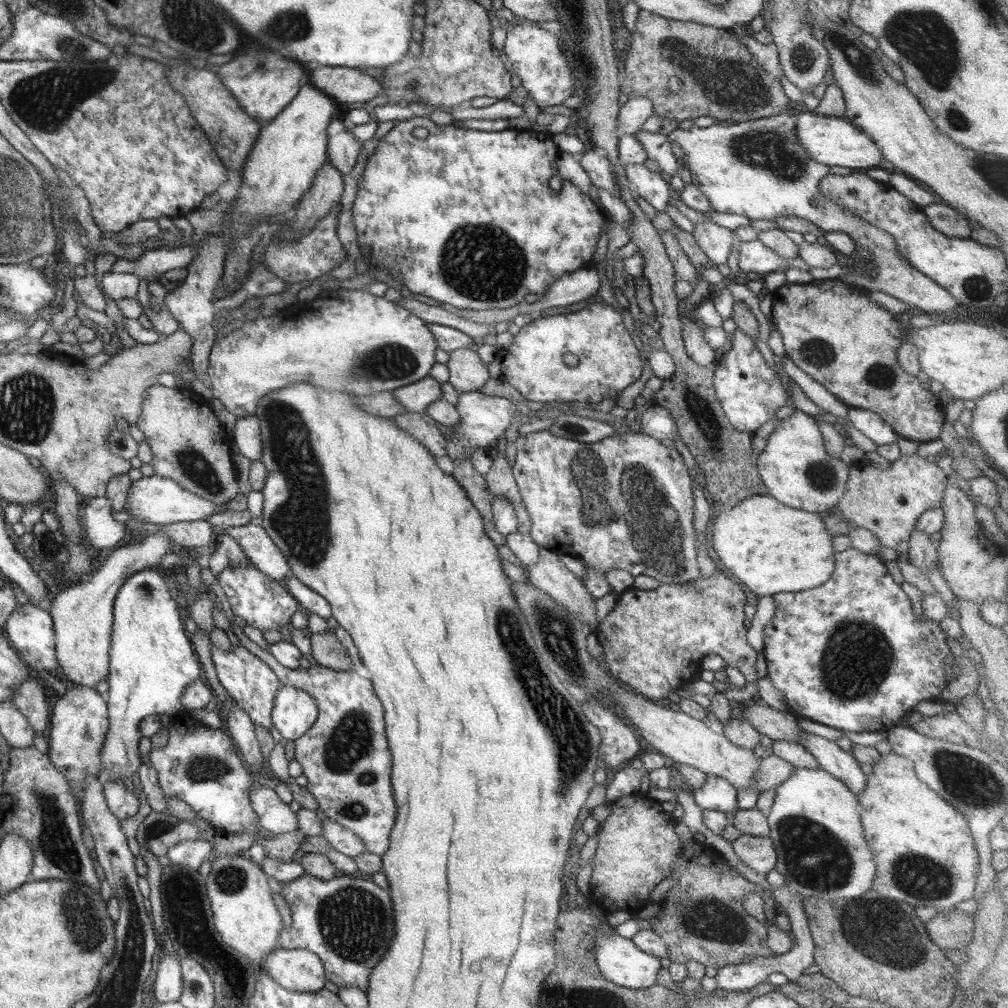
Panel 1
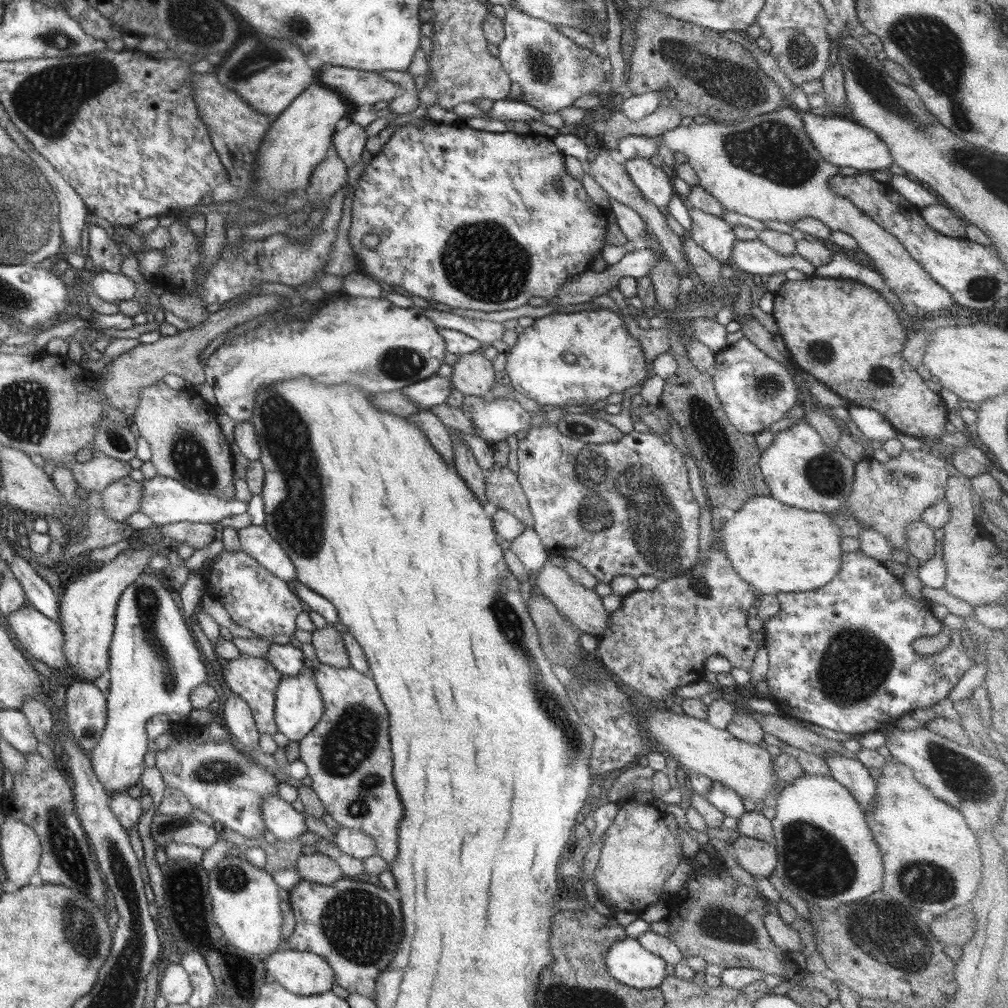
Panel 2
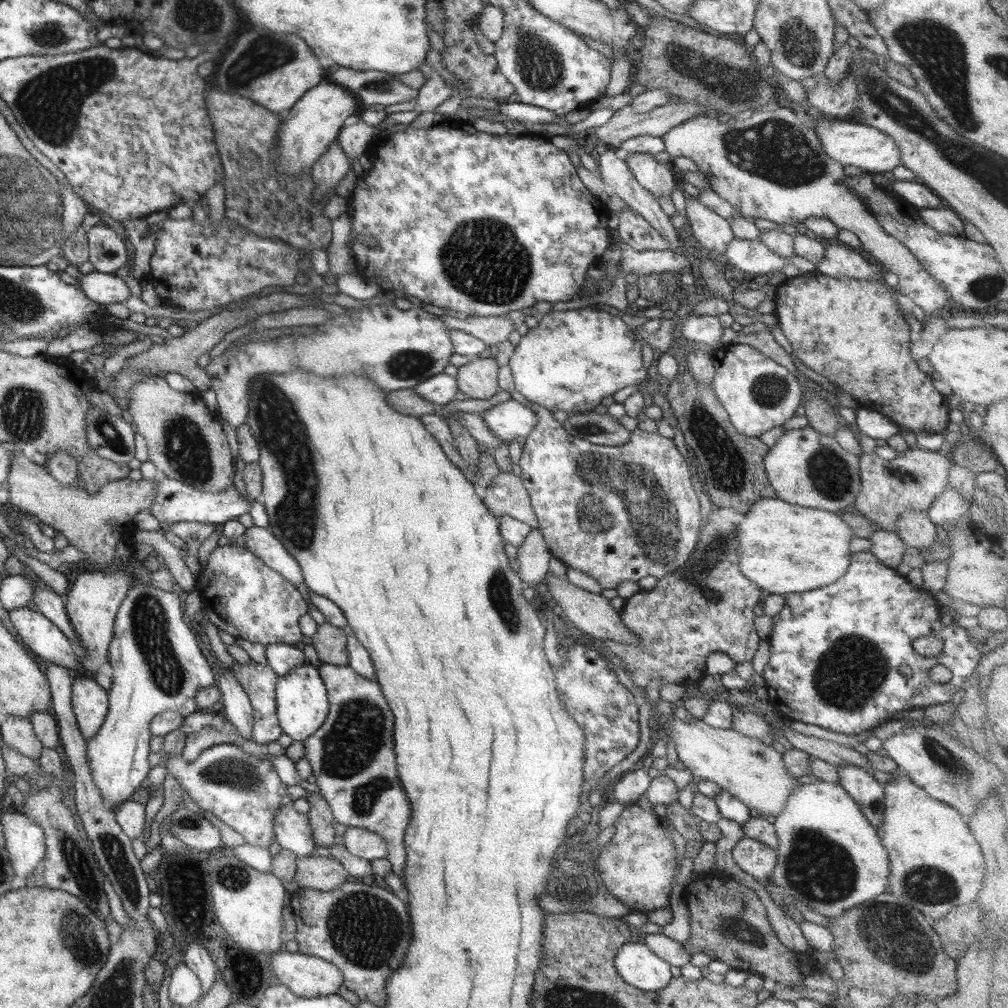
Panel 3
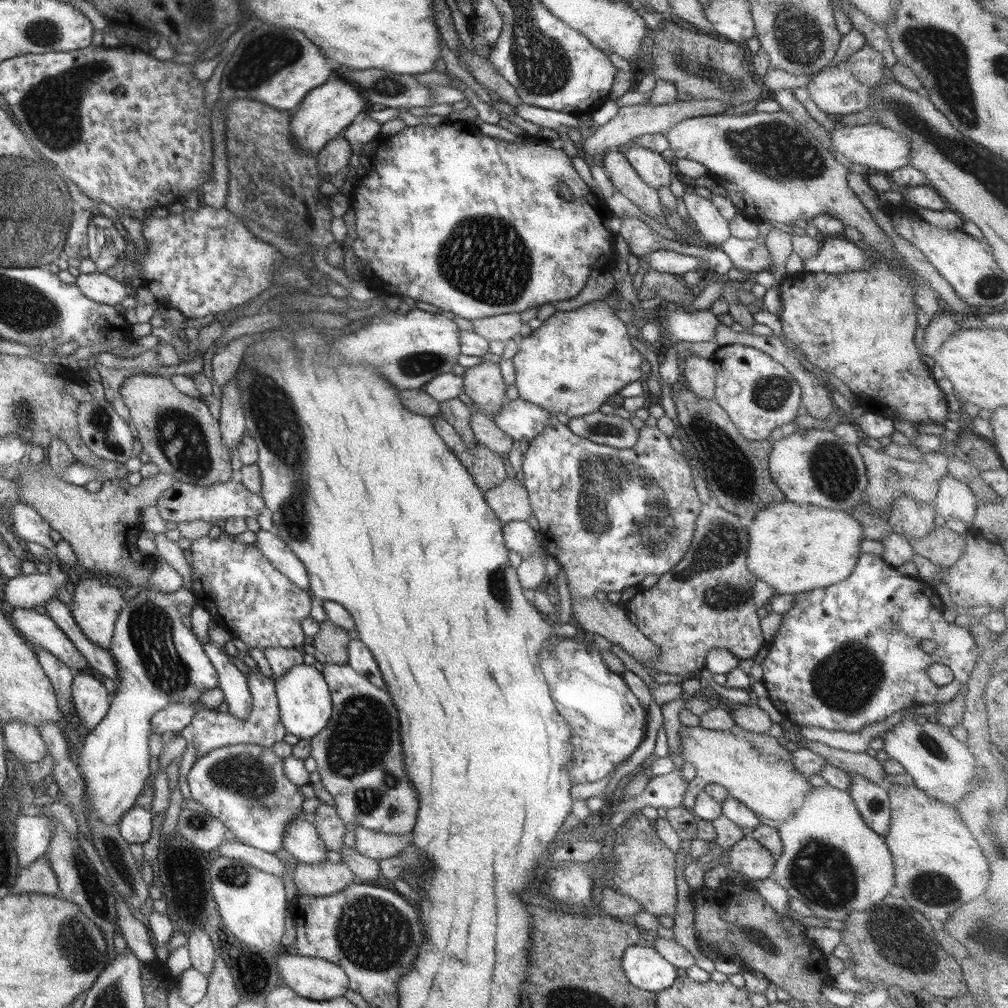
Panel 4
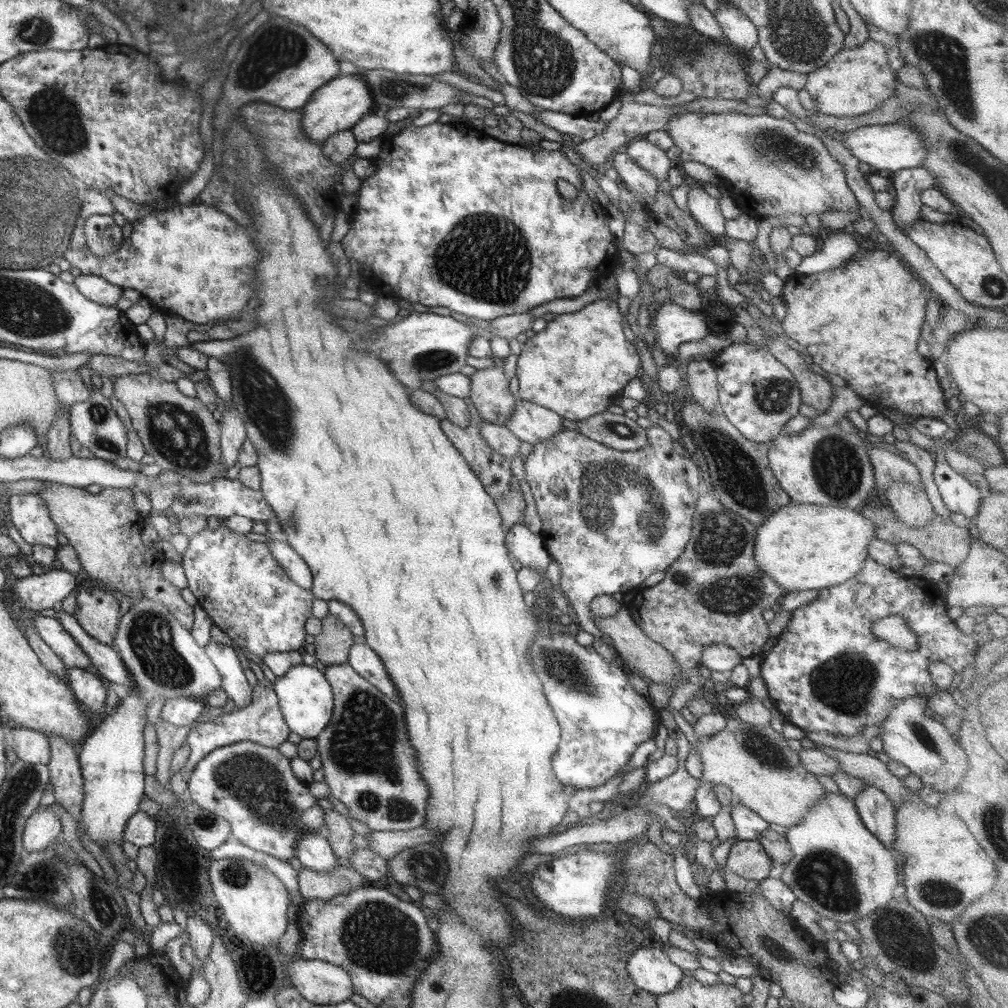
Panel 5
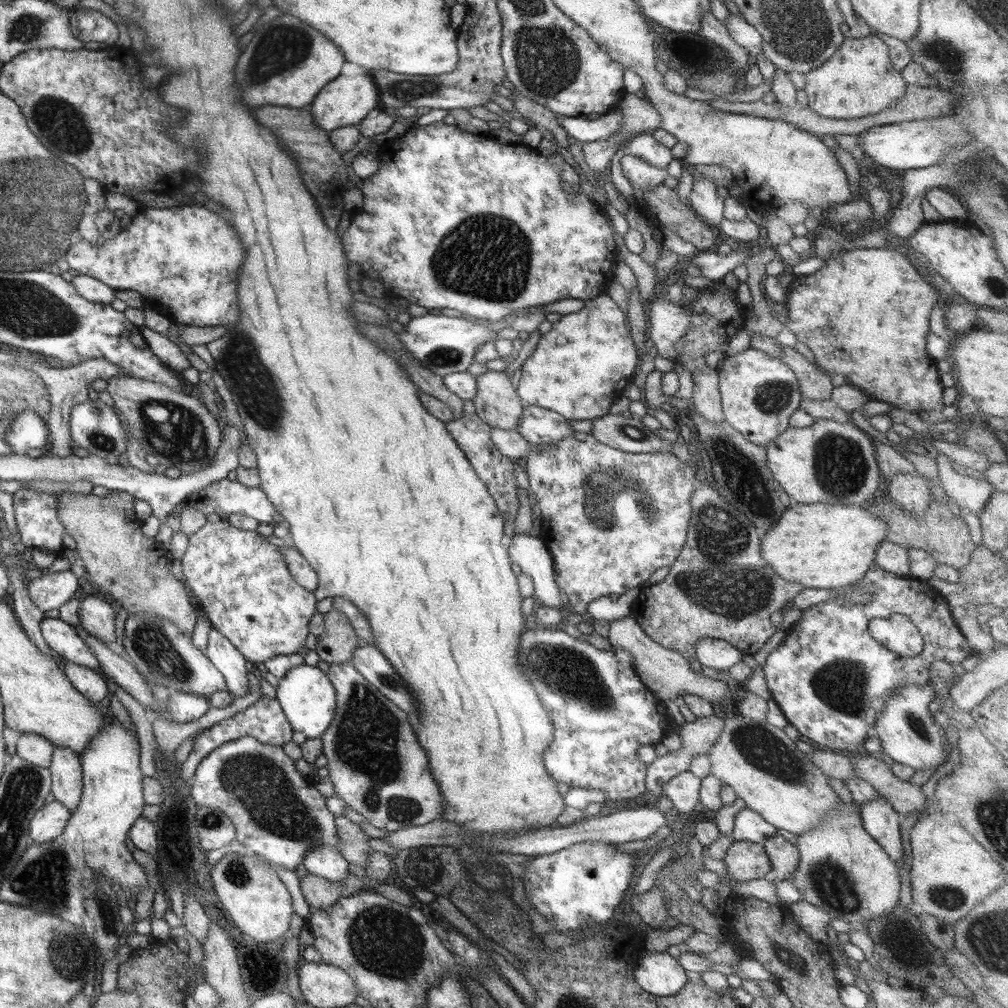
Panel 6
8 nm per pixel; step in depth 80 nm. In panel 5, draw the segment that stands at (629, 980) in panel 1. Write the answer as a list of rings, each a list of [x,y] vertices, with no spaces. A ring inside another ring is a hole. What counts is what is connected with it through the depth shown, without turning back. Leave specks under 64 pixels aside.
[[[650,942],[630,952],[626,967],[638,988],[655,995],[672,992],[684,976],[683,968],[676,966],[661,947]]]

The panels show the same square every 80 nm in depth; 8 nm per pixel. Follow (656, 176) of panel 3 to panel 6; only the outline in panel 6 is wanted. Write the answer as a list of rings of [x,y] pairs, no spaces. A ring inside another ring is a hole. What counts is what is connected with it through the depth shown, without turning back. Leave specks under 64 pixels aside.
[[[652,132],[631,137],[625,146],[627,154],[632,154],[645,160],[656,168],[667,168],[675,159],[670,148],[662,146],[652,135]]]

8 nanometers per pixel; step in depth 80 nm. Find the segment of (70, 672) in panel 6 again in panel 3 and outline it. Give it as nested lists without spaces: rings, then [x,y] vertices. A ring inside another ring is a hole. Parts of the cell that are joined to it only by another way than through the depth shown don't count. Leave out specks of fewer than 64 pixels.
[[[76,677],[71,692],[72,708],[81,735],[88,741],[101,730],[108,718],[109,696],[90,678]]]

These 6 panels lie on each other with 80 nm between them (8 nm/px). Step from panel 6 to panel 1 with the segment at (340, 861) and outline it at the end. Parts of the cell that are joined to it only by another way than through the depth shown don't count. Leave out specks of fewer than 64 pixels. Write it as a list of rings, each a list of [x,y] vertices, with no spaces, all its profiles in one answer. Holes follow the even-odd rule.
[[[254,786],[250,790],[252,809],[259,816],[261,830],[274,835],[286,834],[298,830],[296,814],[289,804],[284,804],[272,788]]]

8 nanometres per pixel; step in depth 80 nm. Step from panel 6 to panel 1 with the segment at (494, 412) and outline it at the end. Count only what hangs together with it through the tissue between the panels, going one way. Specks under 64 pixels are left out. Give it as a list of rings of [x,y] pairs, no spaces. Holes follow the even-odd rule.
[[[460,348],[449,353],[446,366],[450,371],[449,382],[458,392],[474,392],[490,378],[488,365],[479,358],[474,348]]]

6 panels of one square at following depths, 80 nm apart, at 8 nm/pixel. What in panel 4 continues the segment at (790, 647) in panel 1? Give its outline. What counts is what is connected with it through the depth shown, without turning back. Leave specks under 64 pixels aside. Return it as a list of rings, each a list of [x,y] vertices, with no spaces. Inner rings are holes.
[[[860,553],[858,562],[854,565],[854,570],[846,580],[828,586],[828,588],[818,588],[812,591],[798,593],[795,596],[791,607],[783,612],[782,621],[777,633],[772,637],[771,642],[767,644],[768,654],[761,666],[763,675],[761,680],[768,691],[768,698],[777,710],[788,718],[794,725],[804,725],[811,727],[820,727],[833,731],[842,731],[849,733],[860,732],[868,725],[874,725],[876,722],[892,716],[894,712],[898,712],[913,705],[932,704],[933,702],[947,703],[950,702],[959,692],[960,687],[965,684],[970,678],[970,673],[976,666],[976,659],[981,655],[982,648],[978,646],[974,636],[969,631],[968,626],[960,626],[956,623],[948,623],[942,617],[946,607],[940,600],[935,588],[926,581],[922,581],[914,576],[902,575],[893,566],[886,564],[882,558],[873,554]],[[922,640],[933,640],[936,645],[936,650],[932,654],[926,654],[919,649],[919,644]],[[931,664],[948,665],[953,672],[954,678],[950,684],[946,686],[938,686],[934,684],[928,676],[927,670]]]

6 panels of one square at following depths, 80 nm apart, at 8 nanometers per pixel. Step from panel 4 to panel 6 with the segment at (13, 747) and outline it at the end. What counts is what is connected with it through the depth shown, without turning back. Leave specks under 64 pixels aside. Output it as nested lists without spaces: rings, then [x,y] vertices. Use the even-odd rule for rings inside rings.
[[[22,733],[16,743],[16,752],[20,758],[36,766],[50,768],[54,744],[38,733]]]

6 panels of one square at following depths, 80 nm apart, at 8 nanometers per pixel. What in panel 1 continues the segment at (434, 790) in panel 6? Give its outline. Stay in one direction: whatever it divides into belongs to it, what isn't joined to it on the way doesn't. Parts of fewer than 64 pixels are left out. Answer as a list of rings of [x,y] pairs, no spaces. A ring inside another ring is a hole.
[[[231,625],[240,644],[261,658],[277,674],[282,685],[290,685],[307,692],[318,707],[318,716],[314,724],[300,738],[294,741],[295,760],[302,765],[302,773],[308,779],[306,788],[318,802],[318,809],[326,813],[330,820],[339,822],[347,830],[354,832],[364,843],[366,851],[382,856],[390,848],[390,832],[396,817],[396,801],[391,784],[392,757],[388,752],[388,742],[384,736],[384,709],[376,696],[370,679],[363,678],[352,669],[337,671],[320,665],[308,669],[298,667],[289,669],[282,666],[270,652],[246,638],[244,628]]]

